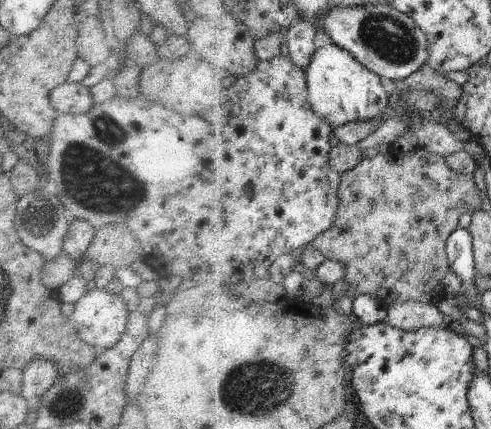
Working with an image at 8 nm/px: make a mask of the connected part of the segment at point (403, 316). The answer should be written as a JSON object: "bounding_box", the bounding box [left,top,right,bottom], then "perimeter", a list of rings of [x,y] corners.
{"bounding_box":[388,301,444,331],"perimeter":[[[406,301],[388,307],[388,322],[405,331],[422,327],[444,326],[444,313],[437,304],[425,304],[418,301]]]}

